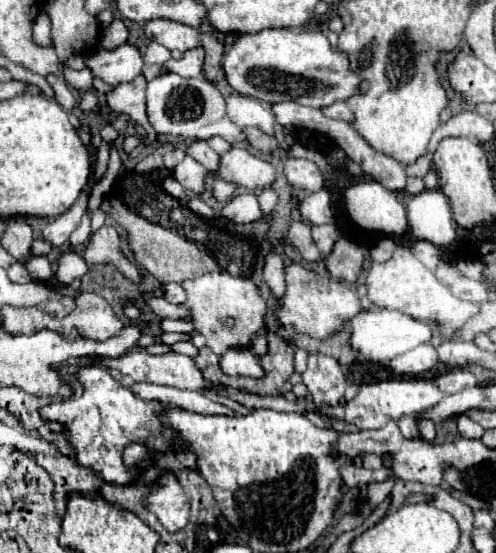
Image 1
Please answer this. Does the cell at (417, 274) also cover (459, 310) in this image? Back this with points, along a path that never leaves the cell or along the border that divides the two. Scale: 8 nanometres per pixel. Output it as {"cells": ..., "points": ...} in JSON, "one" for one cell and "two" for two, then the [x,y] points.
{"cells":"one","points":[[429,304]]}

